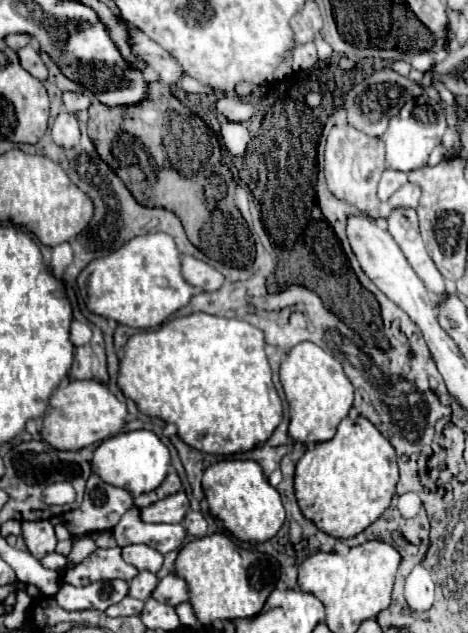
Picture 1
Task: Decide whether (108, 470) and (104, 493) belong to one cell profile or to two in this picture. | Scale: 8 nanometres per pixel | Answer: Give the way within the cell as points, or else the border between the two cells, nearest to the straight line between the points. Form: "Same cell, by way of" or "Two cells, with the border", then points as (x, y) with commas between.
Two cells, with the border (92, 473), (98, 474), (103, 482), (111, 484), (111, 486), (127, 490), (134, 497)

